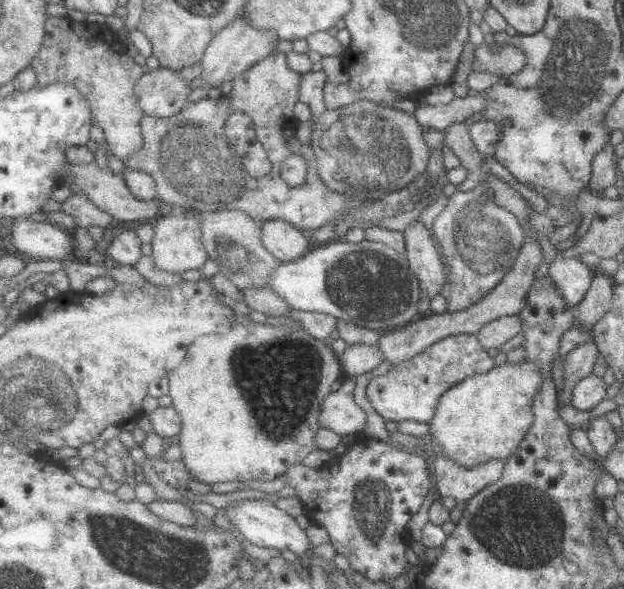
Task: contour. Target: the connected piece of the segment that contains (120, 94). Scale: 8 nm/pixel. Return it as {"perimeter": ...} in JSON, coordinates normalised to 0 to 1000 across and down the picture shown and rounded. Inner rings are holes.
{"perimeter":[[[109,27],[79,31],[74,70],[51,114],[59,122],[59,149],[75,149],[95,139],[120,146],[147,182],[151,211],[167,222],[167,236],[179,261],[200,278],[232,244],[228,180],[216,166],[220,143],[229,134],[226,102],[204,92],[192,66],[168,37],[122,36]]]}

